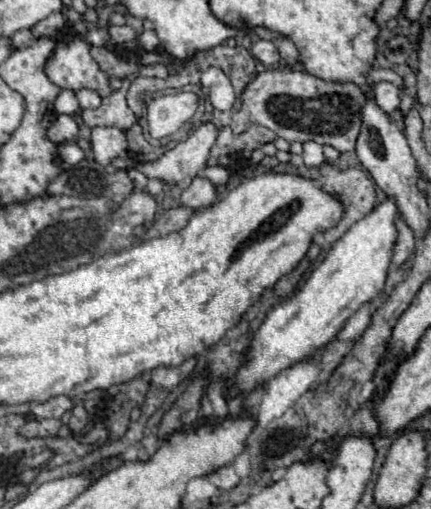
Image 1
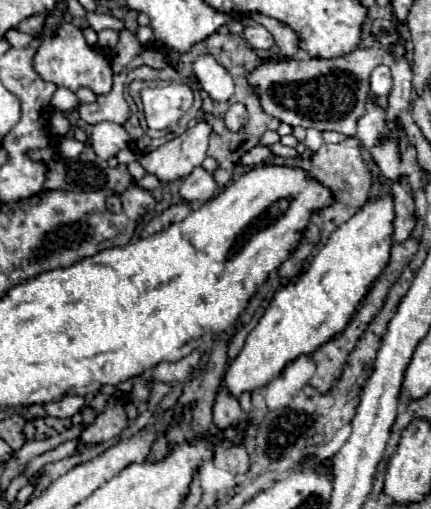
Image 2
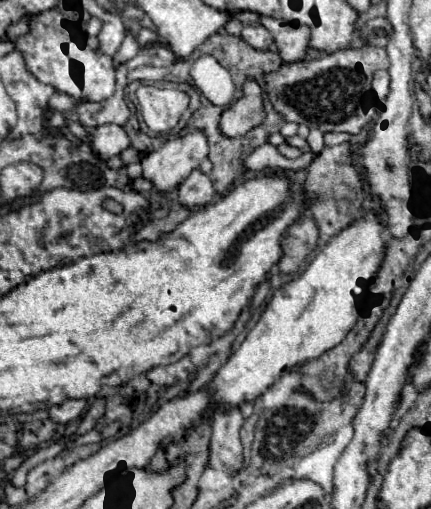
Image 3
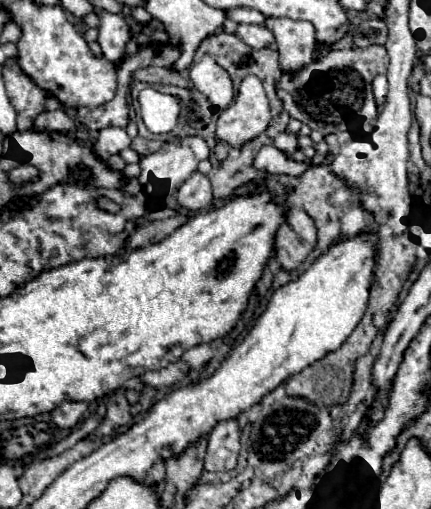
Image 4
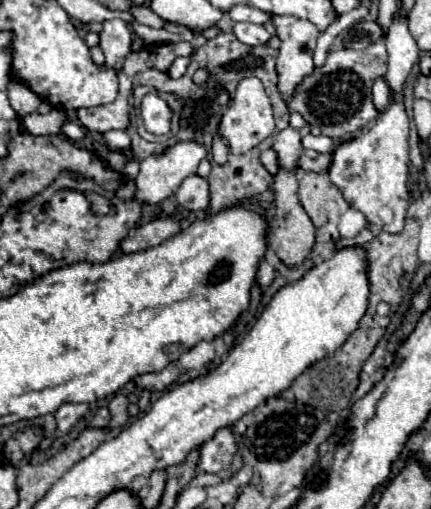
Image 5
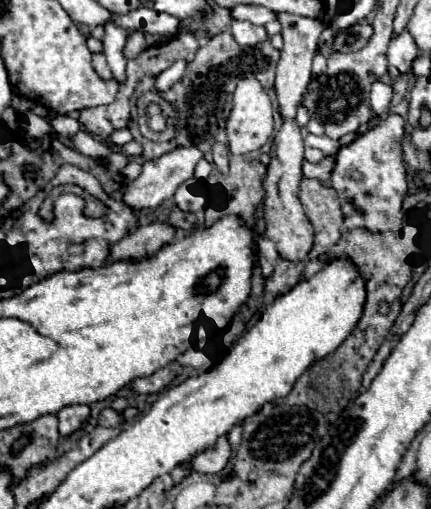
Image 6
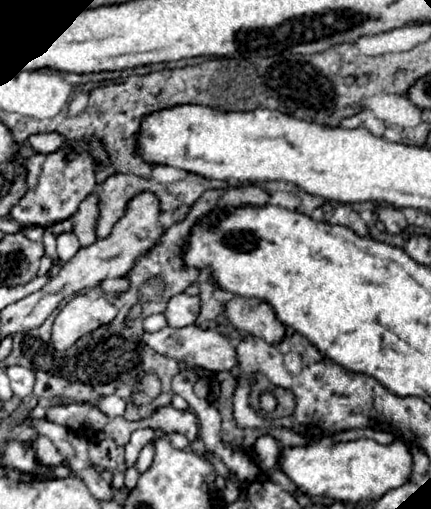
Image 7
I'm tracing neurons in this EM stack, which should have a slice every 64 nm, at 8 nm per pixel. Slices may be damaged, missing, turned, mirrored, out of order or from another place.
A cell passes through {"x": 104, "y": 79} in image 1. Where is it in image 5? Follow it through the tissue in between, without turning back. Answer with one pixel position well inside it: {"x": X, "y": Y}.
{"x": 49, "y": 54}

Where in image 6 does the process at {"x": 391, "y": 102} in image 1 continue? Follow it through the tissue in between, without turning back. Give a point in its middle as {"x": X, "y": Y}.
{"x": 381, "y": 93}

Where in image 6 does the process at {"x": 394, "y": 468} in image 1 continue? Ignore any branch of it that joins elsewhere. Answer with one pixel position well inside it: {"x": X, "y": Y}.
{"x": 403, "y": 508}

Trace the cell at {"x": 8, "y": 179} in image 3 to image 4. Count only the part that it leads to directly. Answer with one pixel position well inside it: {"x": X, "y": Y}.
{"x": 22, "y": 175}

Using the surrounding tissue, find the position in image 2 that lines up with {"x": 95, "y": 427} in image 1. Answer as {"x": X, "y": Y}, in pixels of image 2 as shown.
{"x": 106, "y": 420}

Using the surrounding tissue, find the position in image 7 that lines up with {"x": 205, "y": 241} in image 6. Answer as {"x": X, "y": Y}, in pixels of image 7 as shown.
{"x": 203, "y": 272}

